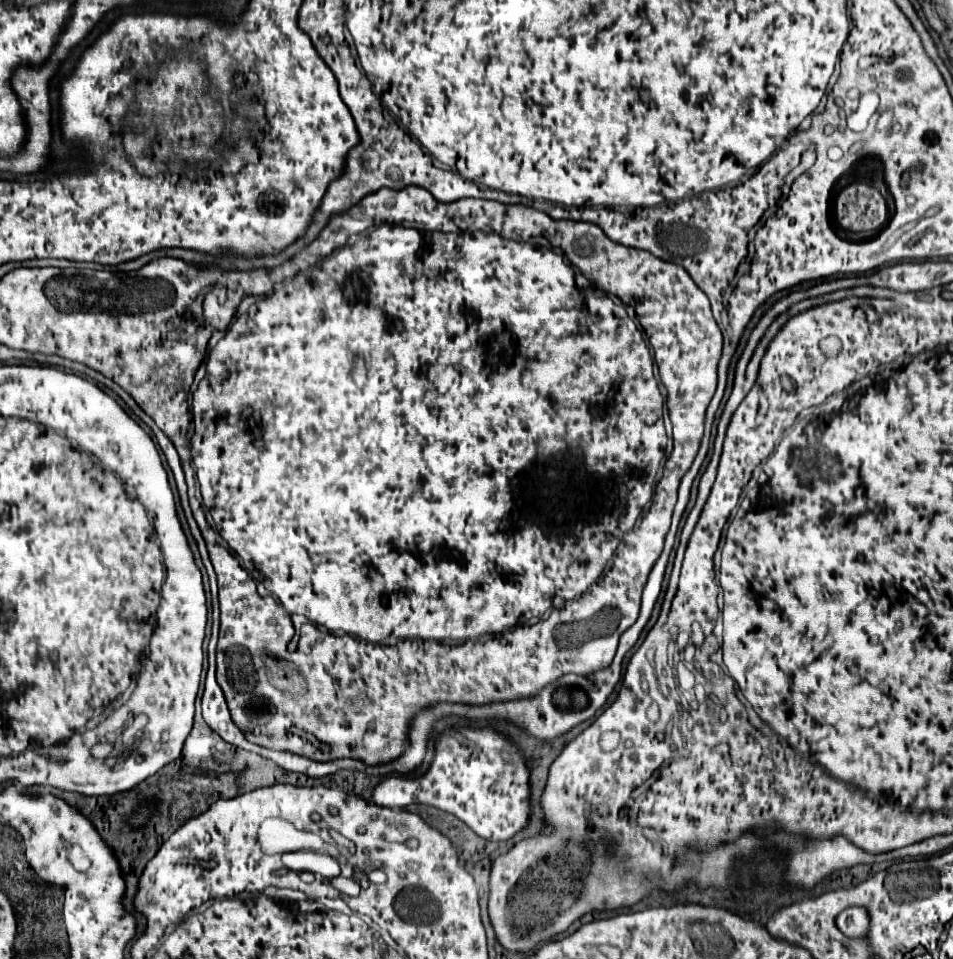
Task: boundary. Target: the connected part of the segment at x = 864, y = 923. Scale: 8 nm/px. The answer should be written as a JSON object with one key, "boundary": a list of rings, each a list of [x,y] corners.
{"boundary":[[[851,906],[845,908],[839,916],[837,916],[837,928],[853,940],[867,940],[869,936],[869,910],[863,906]]]}

